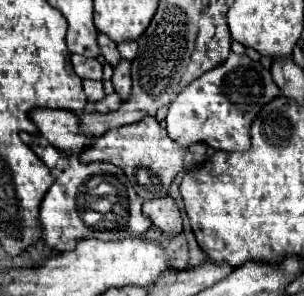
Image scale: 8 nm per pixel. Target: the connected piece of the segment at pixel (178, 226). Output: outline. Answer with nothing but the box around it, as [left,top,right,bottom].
[142,195,182,235]

